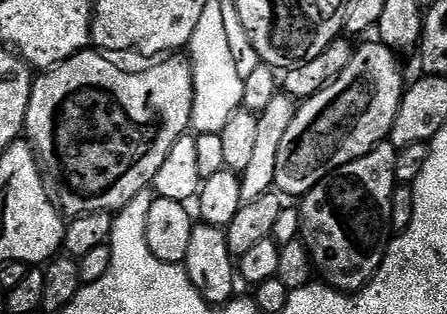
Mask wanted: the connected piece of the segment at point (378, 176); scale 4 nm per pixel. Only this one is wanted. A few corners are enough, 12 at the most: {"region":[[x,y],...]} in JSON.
{"region":[[389,140],[301,199],[325,285],[363,290],[392,238]]}

